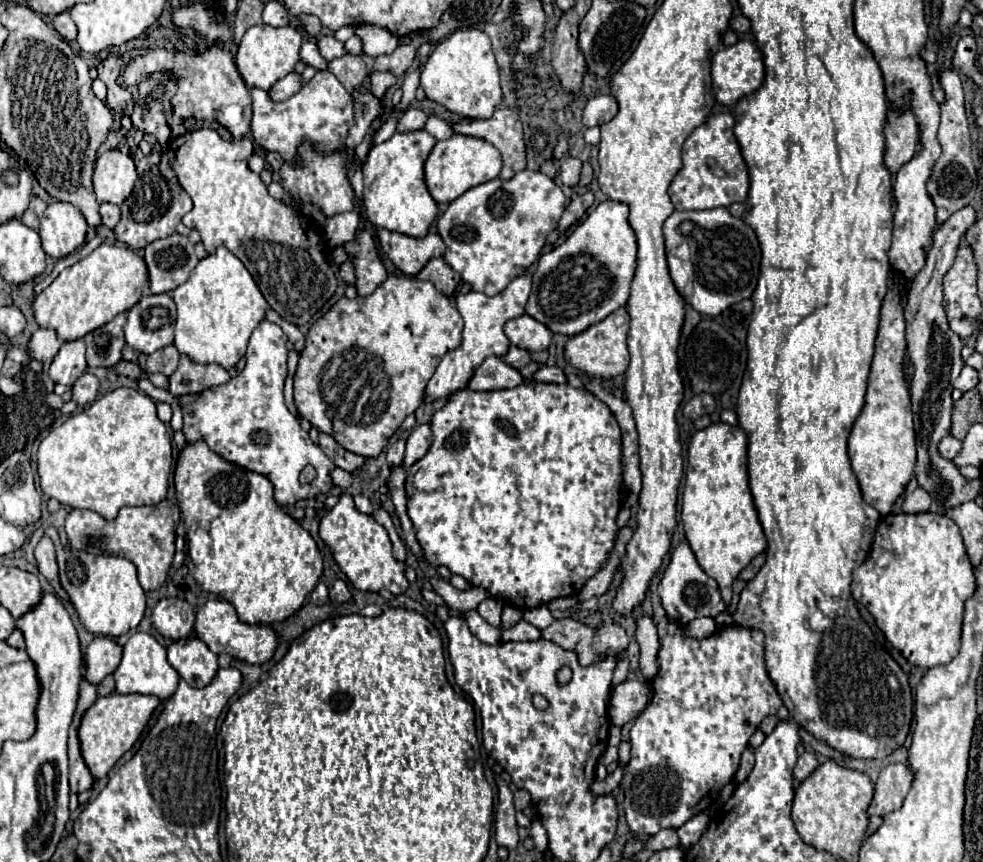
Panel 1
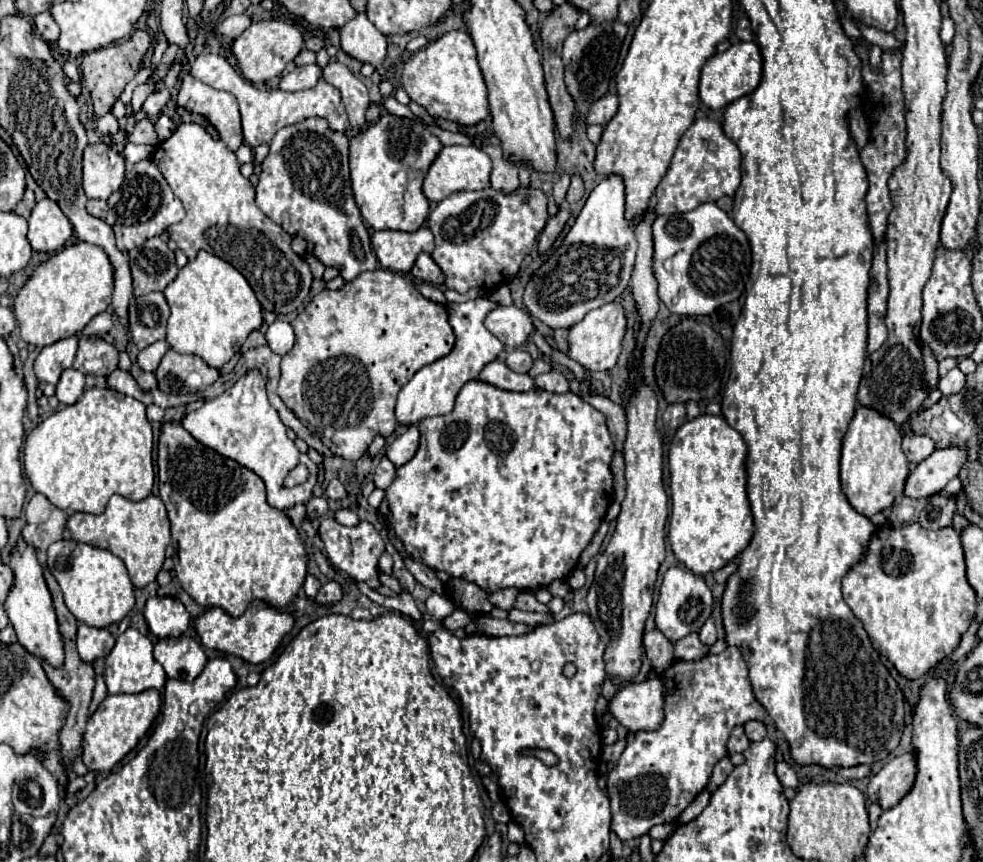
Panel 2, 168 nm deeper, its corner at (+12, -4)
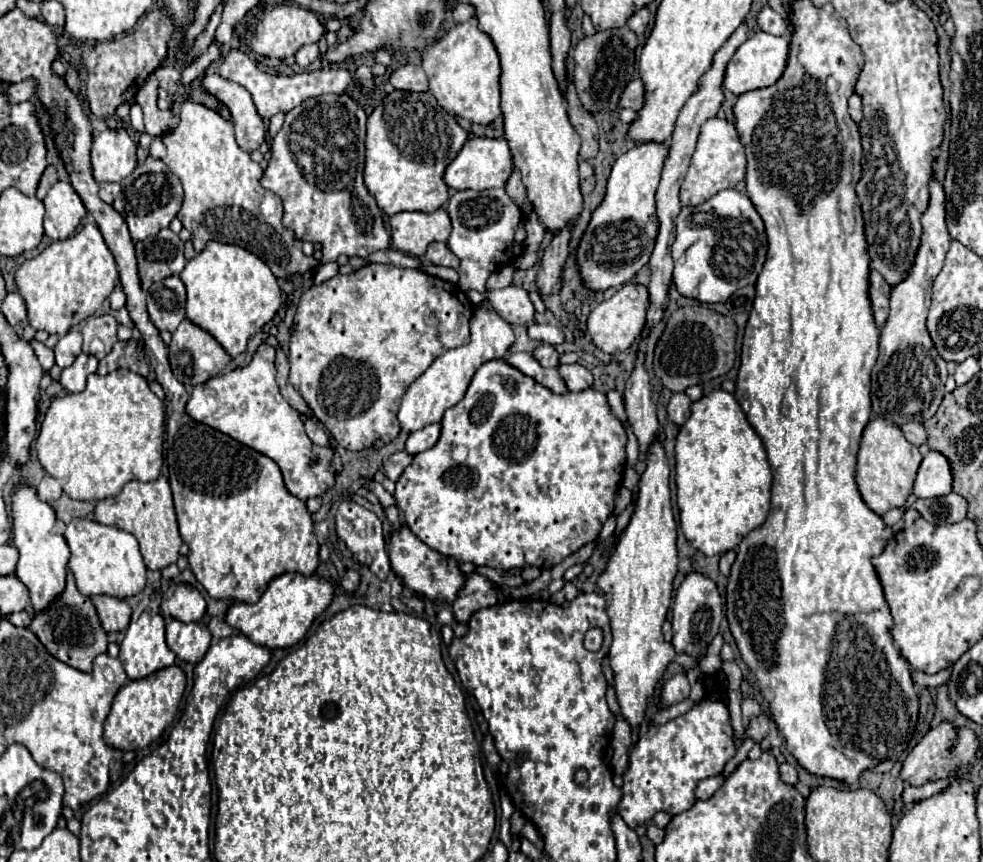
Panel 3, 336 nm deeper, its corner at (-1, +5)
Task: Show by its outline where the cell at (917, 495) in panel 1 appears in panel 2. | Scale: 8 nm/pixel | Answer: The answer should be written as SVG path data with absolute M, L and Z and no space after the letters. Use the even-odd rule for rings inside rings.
M951 446L935 450L927 460L917 464L907 478L905 496L927 498L945 488L945 484L959 474L959 468L967 462L965 446Z

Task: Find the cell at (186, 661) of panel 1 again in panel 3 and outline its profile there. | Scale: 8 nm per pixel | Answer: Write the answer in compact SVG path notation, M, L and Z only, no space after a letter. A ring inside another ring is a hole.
M172 619L166 625L166 643L182 661L198 663L206 655L210 641L212 635L202 623L180 623L180 619Z

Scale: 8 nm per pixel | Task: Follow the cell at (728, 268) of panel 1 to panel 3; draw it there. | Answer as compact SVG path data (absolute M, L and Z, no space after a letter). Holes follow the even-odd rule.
M726 189L698 207L684 207L678 217L678 235L672 245L674 283L684 297L702 303L724 303L740 287L756 283L766 261L768 241L762 217L746 193ZM700 243L700 253L688 253Z

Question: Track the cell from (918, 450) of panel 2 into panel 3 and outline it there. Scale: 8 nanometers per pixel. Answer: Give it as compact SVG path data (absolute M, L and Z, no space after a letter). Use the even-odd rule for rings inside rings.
M906 423L906 425L900 427L900 431L902 431L902 435L904 435L912 445L922 445L922 443L926 443L926 437L928 437L928 435L926 435L922 423Z

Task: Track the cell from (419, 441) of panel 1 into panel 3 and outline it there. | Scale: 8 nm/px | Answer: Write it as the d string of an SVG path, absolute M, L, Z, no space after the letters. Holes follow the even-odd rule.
M432 423L432 425L426 425L424 429L418 429L414 433L408 435L408 441L406 441L406 451L410 455L416 455L416 453L422 453L430 447L436 445L440 437L440 423Z

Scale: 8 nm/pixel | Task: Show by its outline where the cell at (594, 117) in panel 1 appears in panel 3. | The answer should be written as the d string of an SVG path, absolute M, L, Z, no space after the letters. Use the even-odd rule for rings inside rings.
M634 79L622 93L620 107L630 107L634 111L640 111L644 105L644 83L642 79Z

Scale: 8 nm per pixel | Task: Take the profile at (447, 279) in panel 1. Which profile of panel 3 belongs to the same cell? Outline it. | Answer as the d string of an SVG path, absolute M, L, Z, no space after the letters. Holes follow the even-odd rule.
M430 243L428 249L426 249L426 259L434 265L442 265L442 267L452 267L452 269L458 269L458 259L456 255L448 249L446 243Z

